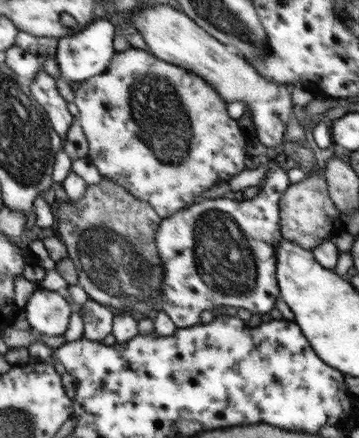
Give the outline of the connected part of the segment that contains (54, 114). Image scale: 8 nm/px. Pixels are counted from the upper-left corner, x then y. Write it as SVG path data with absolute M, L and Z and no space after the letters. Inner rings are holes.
M40 66L40 72L30 81L30 92L44 109L47 121L54 132L64 142L67 132L76 120L67 109L67 102L62 98L56 87L56 80Z

